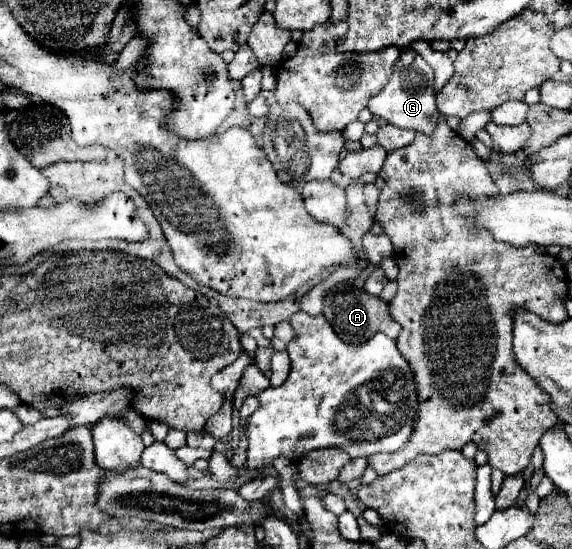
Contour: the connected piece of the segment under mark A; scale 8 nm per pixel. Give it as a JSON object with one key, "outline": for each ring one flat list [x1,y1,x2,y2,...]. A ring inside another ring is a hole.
{"outline":[[343,284,343,286,329,290,323,298,323,316,329,320,329,324,337,332,337,336,351,344,361,344,361,342,369,340,377,330,385,332,391,338,397,338,401,332,401,326,391,318,389,310,387,310,387,302,381,300,379,296,367,294,363,288,359,288,355,284]]}

